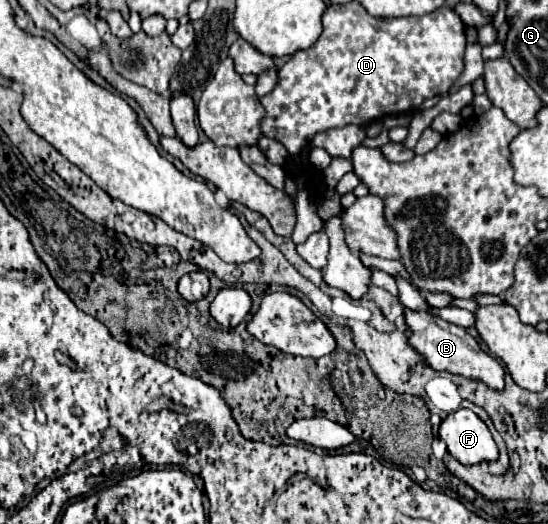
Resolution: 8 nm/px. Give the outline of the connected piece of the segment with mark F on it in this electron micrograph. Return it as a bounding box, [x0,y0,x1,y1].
[440,409,498,465]

